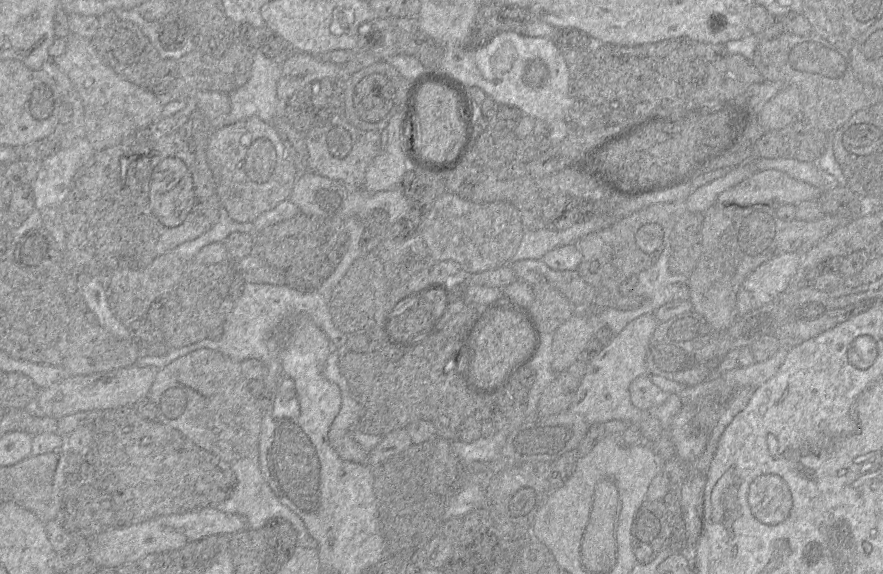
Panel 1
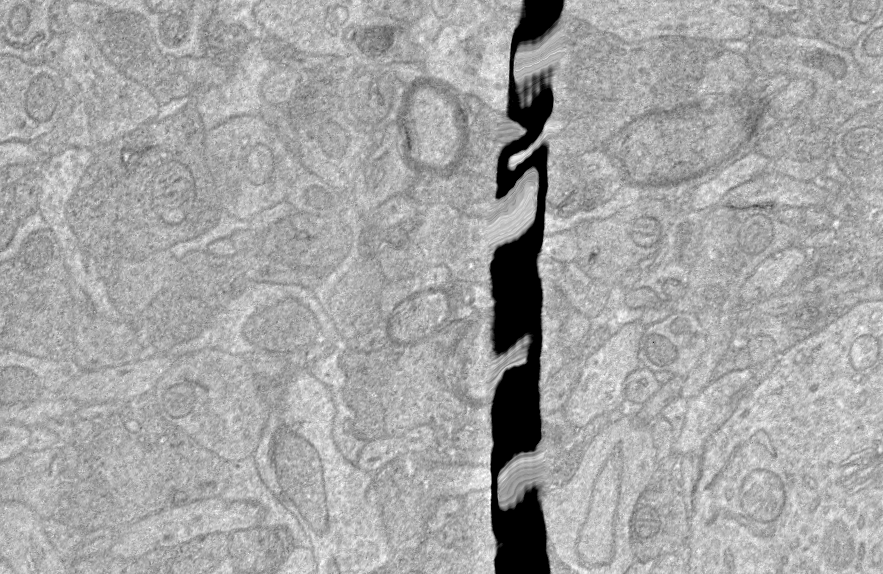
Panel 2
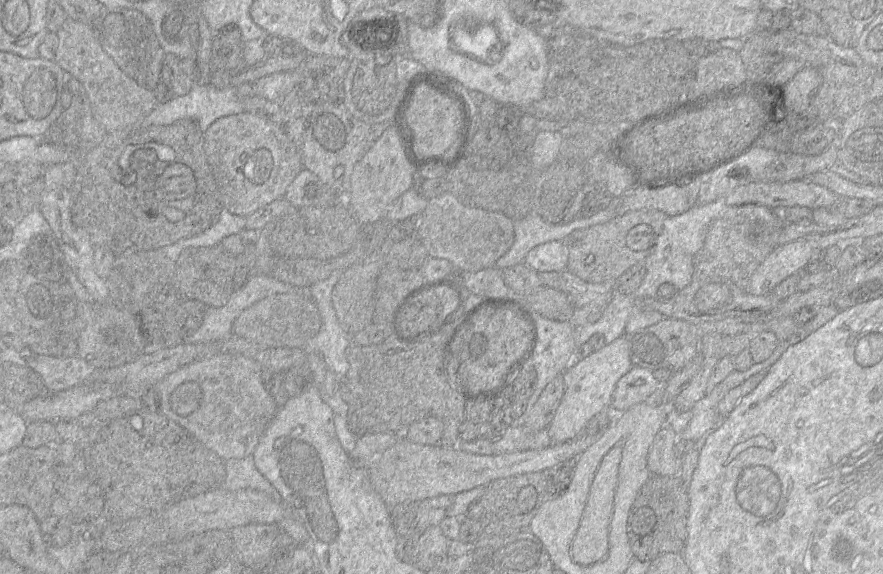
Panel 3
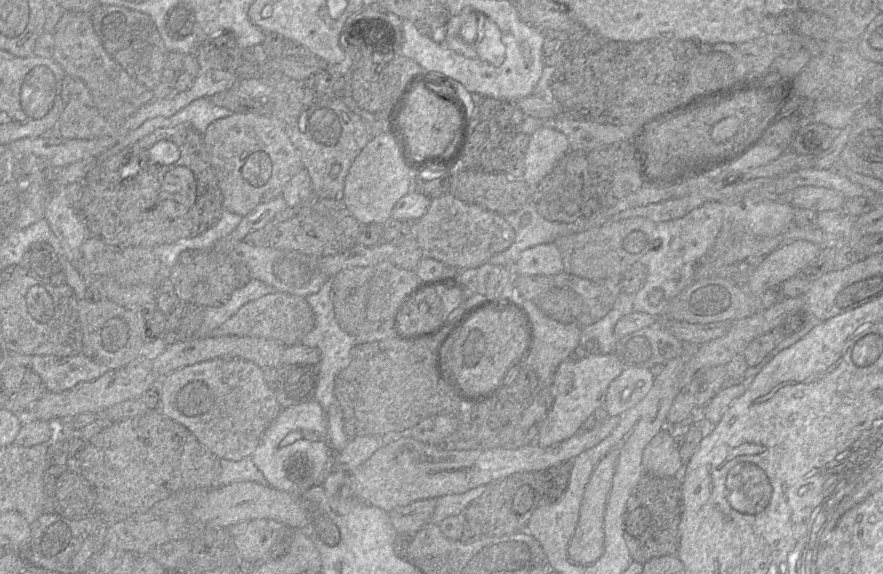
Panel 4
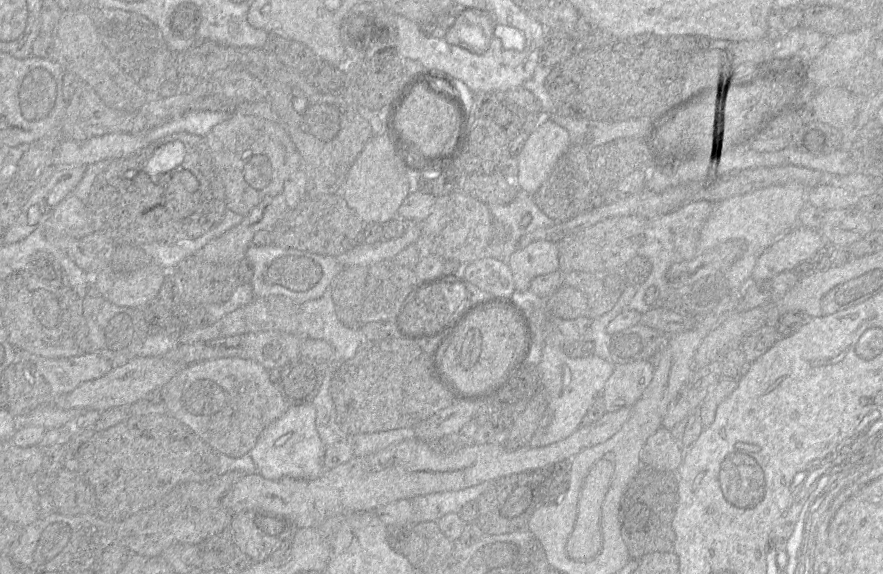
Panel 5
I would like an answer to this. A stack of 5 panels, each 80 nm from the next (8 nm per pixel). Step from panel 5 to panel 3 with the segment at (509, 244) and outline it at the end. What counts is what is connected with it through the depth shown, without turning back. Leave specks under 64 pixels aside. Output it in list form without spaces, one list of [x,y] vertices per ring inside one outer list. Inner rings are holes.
[[[614,198],[605,210],[590,217],[583,218],[581,215],[568,224],[552,224],[546,221],[535,210],[520,219],[514,221],[515,239],[511,248],[501,256],[496,266],[506,269],[524,263],[527,254],[536,246],[551,242],[564,241],[573,231],[588,228],[598,224],[609,222],[618,216],[618,206],[621,198]]]

